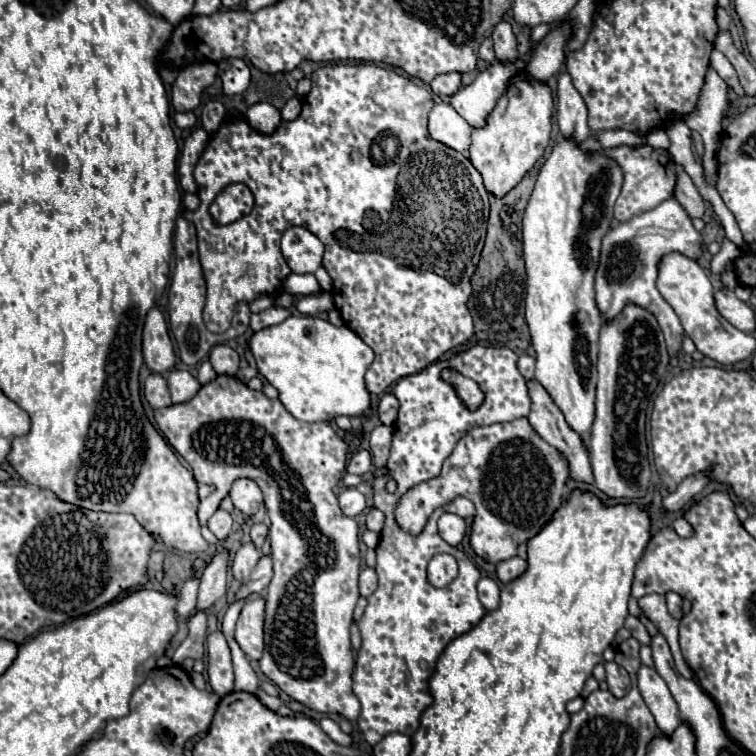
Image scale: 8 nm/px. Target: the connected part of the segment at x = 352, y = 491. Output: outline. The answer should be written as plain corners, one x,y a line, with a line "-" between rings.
349,487
339,493
339,505
347,517
357,517
365,509
365,497
355,487

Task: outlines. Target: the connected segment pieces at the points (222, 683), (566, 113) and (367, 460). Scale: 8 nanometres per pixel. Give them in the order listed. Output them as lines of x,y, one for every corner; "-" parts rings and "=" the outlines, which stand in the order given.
221,631
209,633
207,637
207,673
213,691
223,697
233,691
233,665
231,651
=
567,71
557,79
557,121
565,137
573,137
579,143
585,143
591,137
587,127
587,105
573,87
=
358,450
354,453
347,463
347,473
353,475
365,475
371,469
371,454
367,450

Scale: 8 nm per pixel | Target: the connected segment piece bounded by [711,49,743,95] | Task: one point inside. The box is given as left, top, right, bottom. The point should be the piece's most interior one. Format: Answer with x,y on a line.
719,62

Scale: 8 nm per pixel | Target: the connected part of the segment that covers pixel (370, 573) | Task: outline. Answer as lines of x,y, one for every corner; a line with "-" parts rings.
365,567
359,575
359,591
363,597
369,597
377,589
377,575
373,569

